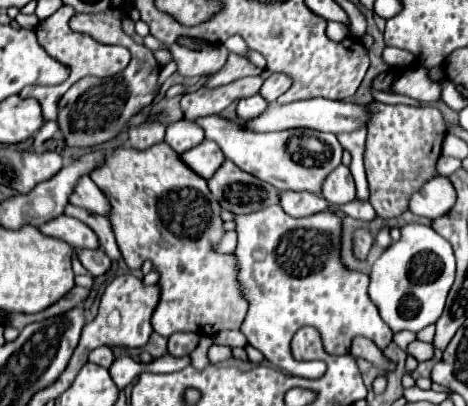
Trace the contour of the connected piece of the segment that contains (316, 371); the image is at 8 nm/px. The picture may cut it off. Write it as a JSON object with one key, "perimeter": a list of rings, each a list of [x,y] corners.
{"perimeter":[[[280,206],[262,208],[260,212],[242,214],[234,218],[238,246],[234,250],[240,292],[248,300],[248,314],[240,326],[248,344],[258,348],[264,358],[276,368],[300,376],[300,378],[320,378],[324,374],[324,362],[296,362],[290,354],[290,340],[302,326],[312,326],[320,332],[322,344],[328,354],[348,354],[354,336],[366,336],[386,348],[392,342],[392,330],[372,304],[368,296],[368,276],[362,272],[350,272],[340,264],[340,218],[332,210],[324,210],[304,218],[288,216]]]}

